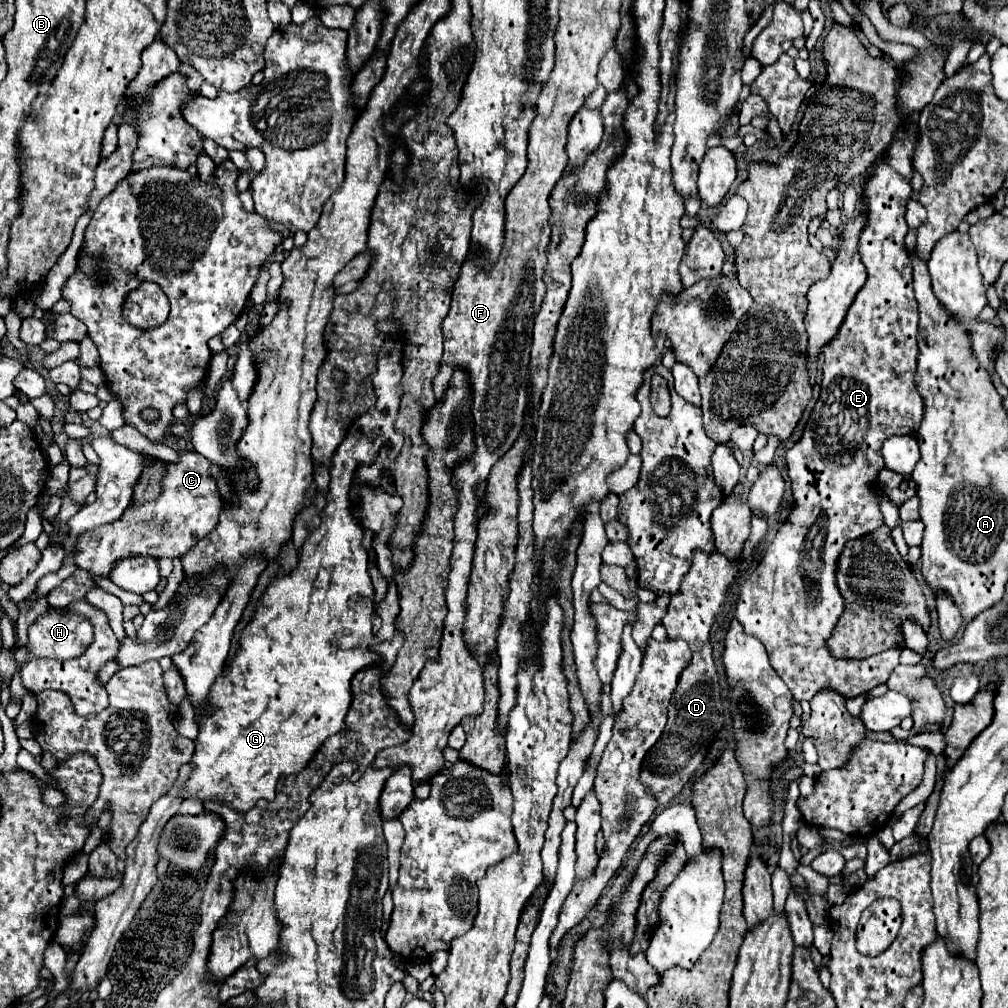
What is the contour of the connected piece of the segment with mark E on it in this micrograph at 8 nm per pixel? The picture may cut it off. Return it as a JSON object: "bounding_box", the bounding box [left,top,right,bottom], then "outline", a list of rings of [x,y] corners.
{"bounding_box":[736,124,924,702],"outline":[[[906,124],[906,128],[902,126],[902,130],[898,128],[890,148],[882,156],[878,156],[874,172],[868,178],[868,222],[864,232],[860,234],[860,254],[868,270],[868,280],[848,308],[848,314],[836,338],[832,338],[832,342],[828,342],[828,346],[824,346],[822,350],[824,378],[820,398],[812,408],[802,438],[786,452],[794,498],[788,520],[780,526],[758,568],[742,584],[736,604],[738,622],[748,634],[756,636],[764,644],[772,668],[778,672],[778,676],[784,680],[794,700],[798,702],[814,698],[820,690],[836,690],[844,698],[854,698],[884,684],[896,664],[900,664],[902,646],[864,659],[834,658],[832,654],[828,654],[828,636],[820,636],[820,622],[838,620],[838,616],[844,612],[844,598],[836,586],[836,562],[840,558],[840,550],[844,550],[846,542],[878,530],[884,524],[874,486],[876,474],[884,468],[884,458],[880,458],[880,446],[890,436],[916,434],[924,414],[922,398],[914,386],[918,356],[918,302],[912,290],[910,254],[904,246],[904,236],[908,232],[904,212],[908,200],[912,198],[910,176],[914,172],[912,154],[916,138],[916,124]]]}

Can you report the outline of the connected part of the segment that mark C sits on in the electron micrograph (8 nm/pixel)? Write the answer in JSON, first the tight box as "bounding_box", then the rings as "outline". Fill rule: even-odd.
{"bounding_box":[76,450,220,578],"outline":[[[182,450],[180,458],[176,462],[168,462],[164,470],[164,478],[160,478],[160,496],[154,500],[146,502],[130,502],[128,510],[110,524],[98,526],[96,530],[88,530],[88,534],[80,534],[80,542],[76,542],[76,568],[82,568],[94,576],[108,578],[110,570],[116,562],[124,558],[136,558],[136,556],[152,556],[156,560],[160,558],[182,558],[200,538],[204,538],[208,532],[216,528],[218,516],[220,516],[220,494],[216,494],[216,478],[212,478],[212,464],[192,452],[192,450]]]}

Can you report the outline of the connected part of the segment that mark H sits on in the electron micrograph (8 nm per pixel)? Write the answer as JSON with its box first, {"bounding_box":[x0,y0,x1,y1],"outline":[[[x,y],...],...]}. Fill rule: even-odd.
{"bounding_box":[10,606,92,698],"outline":[[[48,606],[48,610],[38,616],[34,620],[34,624],[28,628],[28,642],[26,646],[18,648],[16,654],[14,654],[14,660],[16,660],[16,674],[10,682],[10,690],[12,690],[12,696],[16,698],[22,698],[28,690],[24,688],[22,684],[22,678],[20,678],[20,666],[30,660],[32,656],[34,658],[54,658],[54,660],[70,660],[70,658],[76,658],[80,656],[88,646],[92,644],[92,622],[86,618],[86,616],[80,616],[76,612],[68,612],[66,608],[52,608]]]}

